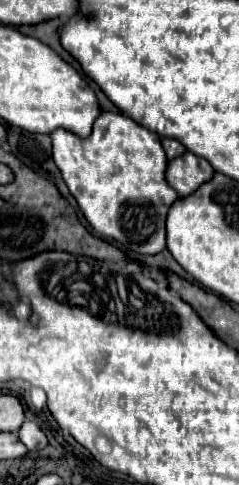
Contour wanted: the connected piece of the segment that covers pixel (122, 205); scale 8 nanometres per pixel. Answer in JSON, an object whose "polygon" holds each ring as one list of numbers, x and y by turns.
{"polygon":[[101,111,89,137,79,137,65,129,55,129,49,137,53,143,55,165,59,167,71,195,77,199,85,219,101,237,115,239,129,251,143,255,155,255,165,249,165,217,171,203,179,199,179,193,165,181,167,157,157,133,141,127,123,113]]}

